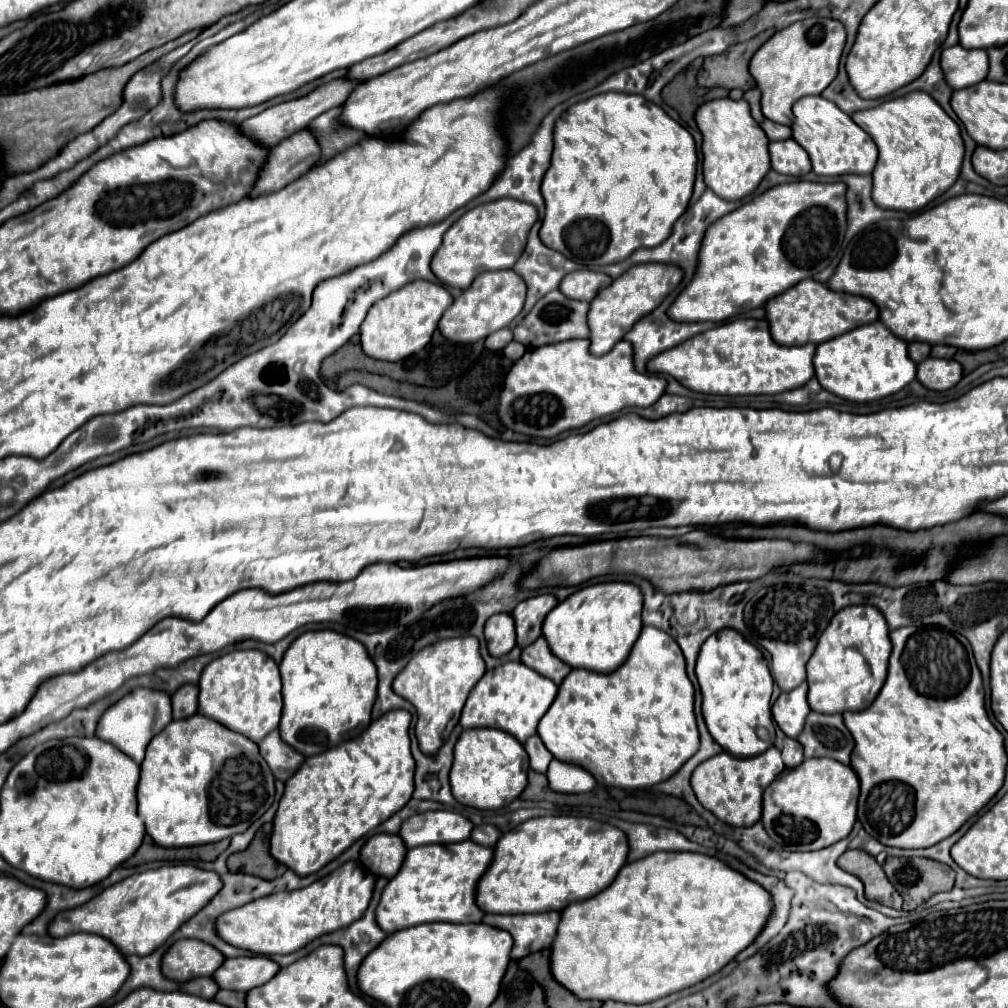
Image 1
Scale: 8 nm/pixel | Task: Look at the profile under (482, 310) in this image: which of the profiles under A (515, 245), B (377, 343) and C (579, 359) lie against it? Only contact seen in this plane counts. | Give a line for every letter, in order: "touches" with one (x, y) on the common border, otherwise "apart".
A: touches (484, 272)
B: touches (443, 313)
C: apart

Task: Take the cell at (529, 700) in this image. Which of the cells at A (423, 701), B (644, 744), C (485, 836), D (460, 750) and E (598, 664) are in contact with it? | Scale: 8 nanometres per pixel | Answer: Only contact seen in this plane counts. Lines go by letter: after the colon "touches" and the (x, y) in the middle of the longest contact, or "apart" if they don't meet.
A: touches (468, 694)
B: touches (547, 709)
C: apart
D: touches (496, 728)
E: apart

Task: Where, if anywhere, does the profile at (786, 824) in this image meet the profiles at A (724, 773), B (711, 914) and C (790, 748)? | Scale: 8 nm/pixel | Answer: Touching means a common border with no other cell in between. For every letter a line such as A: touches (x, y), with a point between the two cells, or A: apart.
A: touches (764, 790)
B: apart
C: touches (795, 766)

